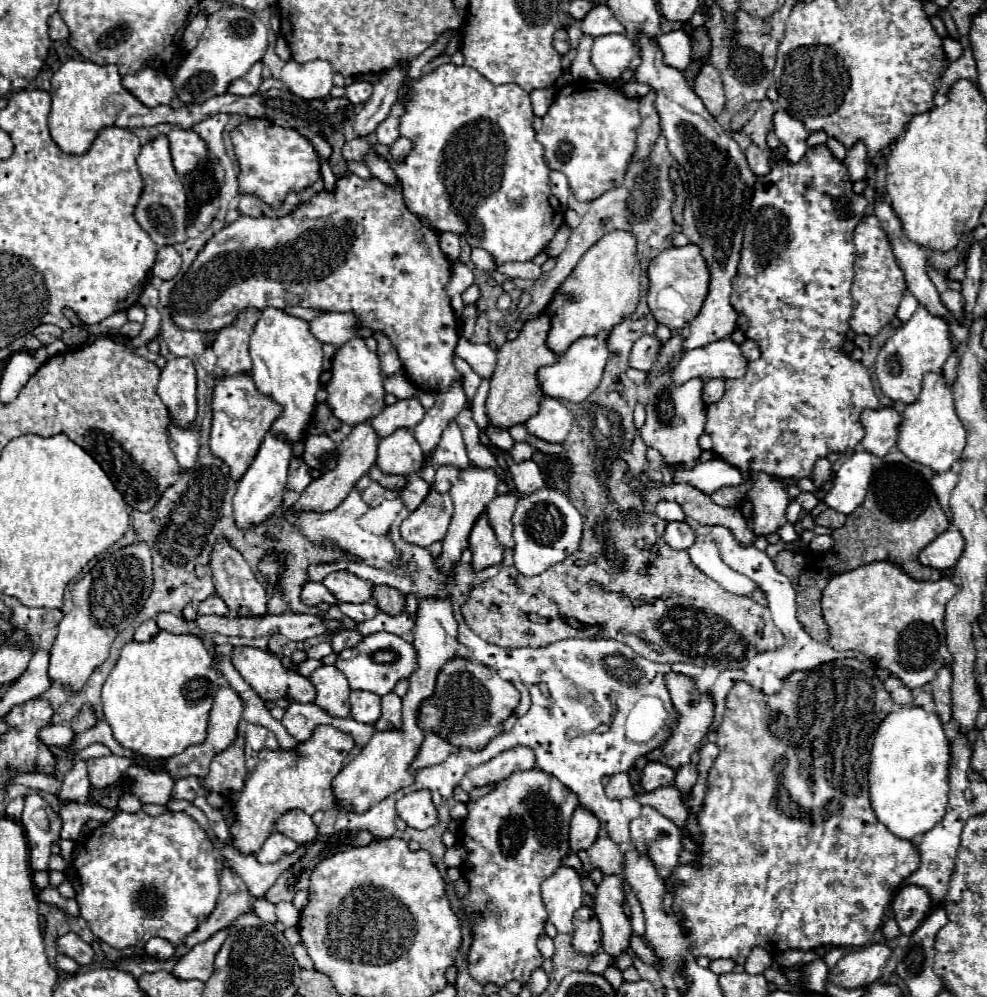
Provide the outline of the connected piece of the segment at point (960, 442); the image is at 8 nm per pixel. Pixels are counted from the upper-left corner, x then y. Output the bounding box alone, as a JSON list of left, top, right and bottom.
[897,373,965,473]

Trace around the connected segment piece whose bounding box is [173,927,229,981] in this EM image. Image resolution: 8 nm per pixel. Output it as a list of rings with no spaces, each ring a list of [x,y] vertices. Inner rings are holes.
[[[229,927],[217,931],[207,941],[197,943],[187,955],[183,955],[177,961],[177,965],[173,967],[173,975],[177,975],[179,979],[207,981],[213,973],[213,959],[217,955],[217,951],[221,949],[223,941],[227,939],[227,933],[229,933]]]

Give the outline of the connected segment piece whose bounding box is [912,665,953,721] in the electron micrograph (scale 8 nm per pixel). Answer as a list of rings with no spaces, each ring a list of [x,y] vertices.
[[[945,665],[937,671],[937,677],[933,681],[912,691],[914,696],[922,692],[933,694],[935,709],[937,709],[941,721],[951,721],[951,681],[953,681],[951,669]]]

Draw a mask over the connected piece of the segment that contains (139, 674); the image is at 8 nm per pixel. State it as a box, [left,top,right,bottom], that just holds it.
[103,631,219,759]

